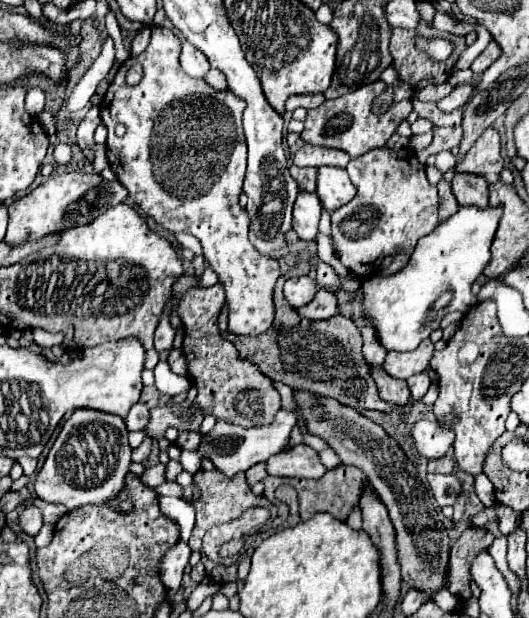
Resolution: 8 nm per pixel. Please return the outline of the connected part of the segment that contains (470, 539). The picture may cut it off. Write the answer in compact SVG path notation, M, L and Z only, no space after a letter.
M467 527L463 531L463 535L451 547L451 551L449 551L449 571L447 571L447 589L455 597L459 597L461 601L467 601L471 597L469 565L471 565L473 557L481 549L489 549L491 543L493 543L491 533L487 533L483 529Z

